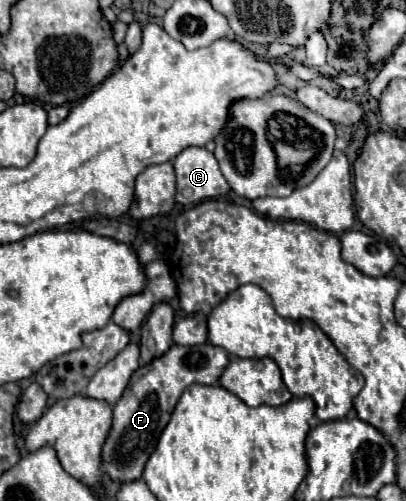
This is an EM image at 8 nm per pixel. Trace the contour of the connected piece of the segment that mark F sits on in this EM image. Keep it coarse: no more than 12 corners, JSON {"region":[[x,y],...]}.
{"region":[[210,343],[140,367],[112,411],[102,471],[138,481],[192,383],[230,357]]}

